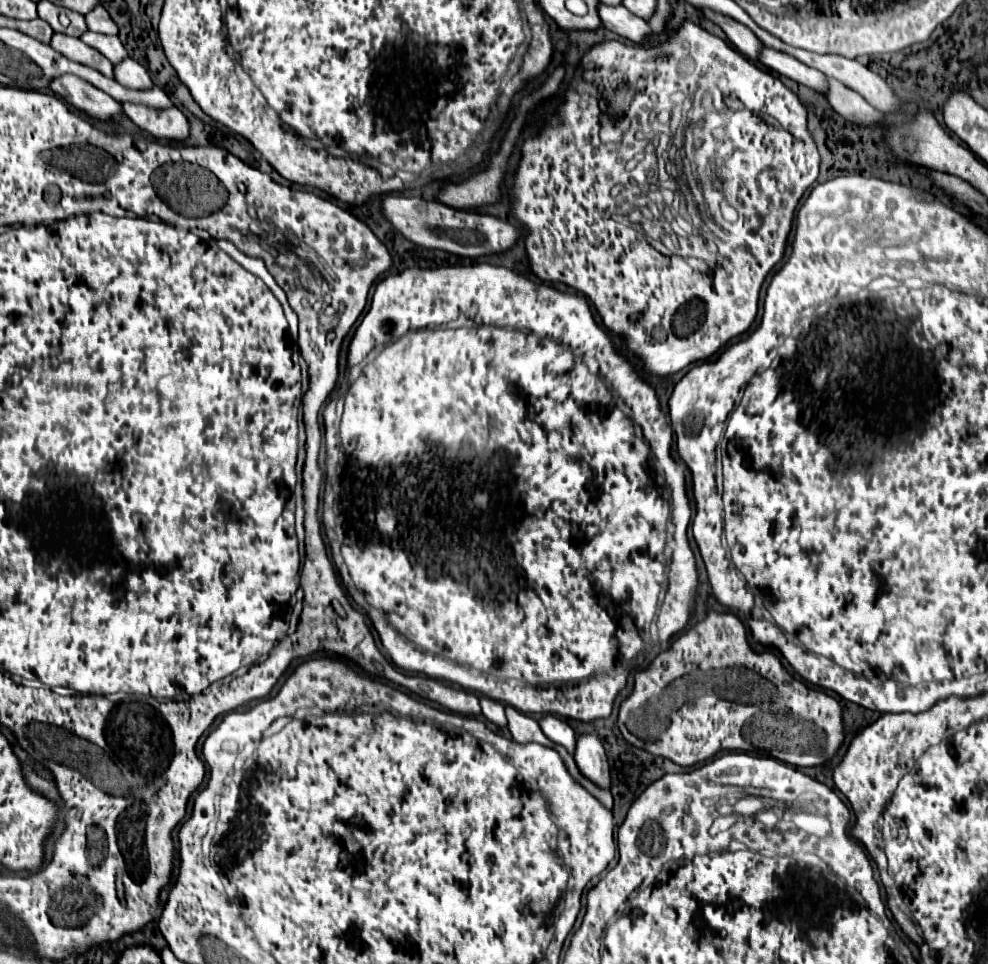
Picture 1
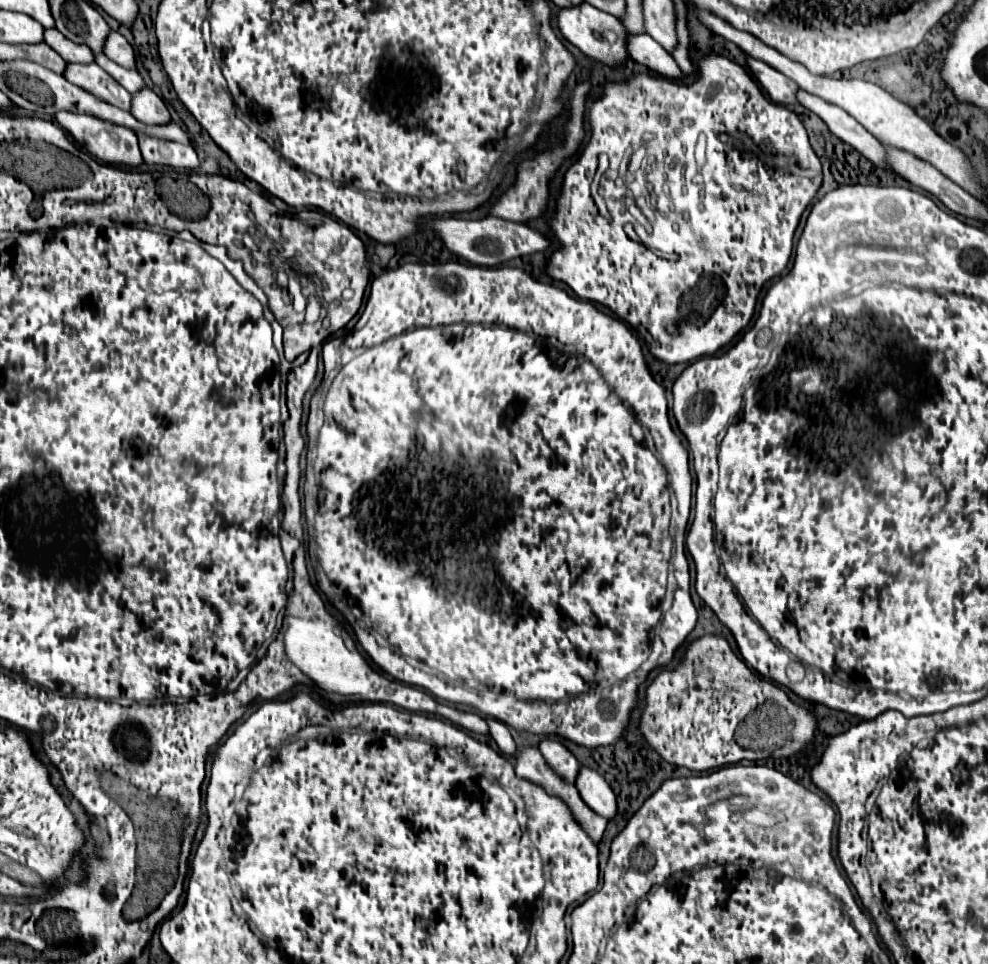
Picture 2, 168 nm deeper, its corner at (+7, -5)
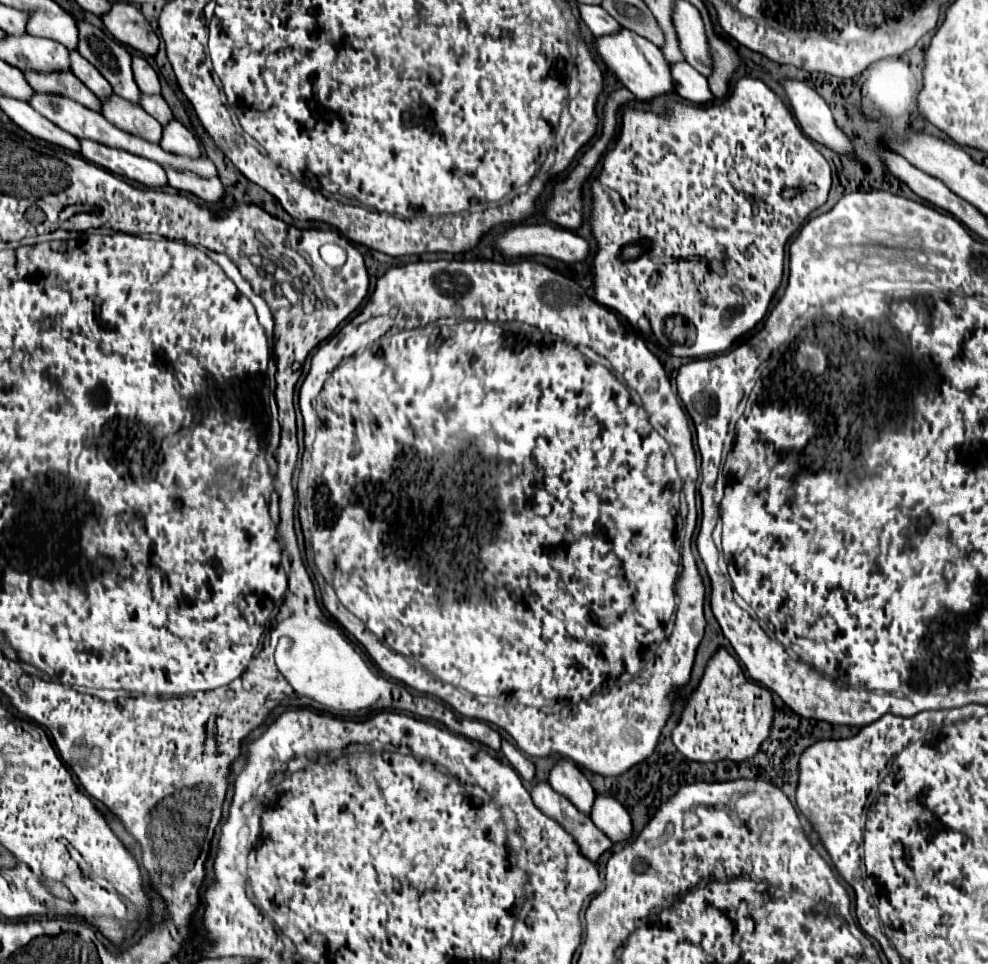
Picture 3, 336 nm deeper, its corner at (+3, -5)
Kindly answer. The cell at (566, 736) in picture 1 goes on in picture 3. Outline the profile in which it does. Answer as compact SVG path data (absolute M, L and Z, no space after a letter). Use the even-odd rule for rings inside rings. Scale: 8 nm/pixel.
M559 758L555 762L555 766L549 772L549 784L553 786L553 790L565 794L579 810L585 810L589 814L595 790L569 758Z

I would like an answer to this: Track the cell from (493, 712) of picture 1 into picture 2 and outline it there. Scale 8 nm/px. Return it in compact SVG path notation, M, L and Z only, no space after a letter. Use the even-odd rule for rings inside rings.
M487 718L487 724L489 724L489 732L491 732L493 740L497 742L499 750L501 750L505 756L513 756L517 748L515 748L515 742L513 742L513 738L511 738L509 728L507 728L503 722L493 720L493 718Z

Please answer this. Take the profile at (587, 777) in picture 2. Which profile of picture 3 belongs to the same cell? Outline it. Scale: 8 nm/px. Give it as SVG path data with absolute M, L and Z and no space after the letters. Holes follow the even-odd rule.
M597 794L591 810L591 818L597 828L601 828L611 842L621 842L631 838L631 818L627 810L609 794Z

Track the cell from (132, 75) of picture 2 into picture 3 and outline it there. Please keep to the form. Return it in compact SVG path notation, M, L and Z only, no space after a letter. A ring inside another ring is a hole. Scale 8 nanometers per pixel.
M141 92L139 104L141 104L141 108L145 112L149 112L161 124L165 124L165 122L169 122L169 118L173 118L171 108L167 106L167 102L163 100L163 96L159 96L159 94L145 94L145 92Z

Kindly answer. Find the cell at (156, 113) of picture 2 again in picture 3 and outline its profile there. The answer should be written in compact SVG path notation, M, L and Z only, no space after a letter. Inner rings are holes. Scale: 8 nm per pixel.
M175 118L163 126L163 136L161 136L159 144L163 146L163 150L175 152L175 154L187 154L187 156L201 154L199 140Z

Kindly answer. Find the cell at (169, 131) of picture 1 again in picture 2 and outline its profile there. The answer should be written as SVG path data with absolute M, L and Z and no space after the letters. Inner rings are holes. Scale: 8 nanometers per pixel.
M143 134L139 136L139 146L141 146L141 154L147 164L169 166L169 168L187 170L187 172L199 170L199 166L201 166L197 152L191 146L157 140L157 138L149 138Z

